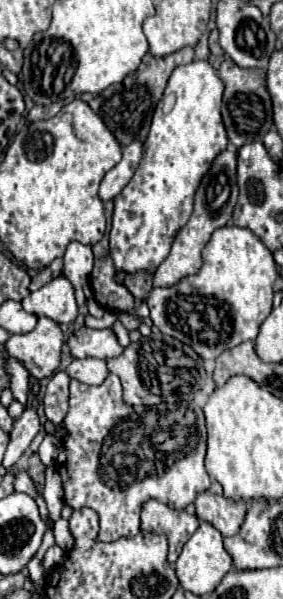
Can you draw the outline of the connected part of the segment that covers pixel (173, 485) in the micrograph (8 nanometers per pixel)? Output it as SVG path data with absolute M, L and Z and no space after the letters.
M109 374L101 386L71 380L69 412L63 426L67 430L63 440L63 466L67 470L67 476L63 476L65 504L73 510L95 510L101 526L99 540L103 542L139 534L141 506L149 498L181 510L211 484L203 464L205 418L195 402L163 402L137 414L133 406L123 402L121 382L115 374Z

